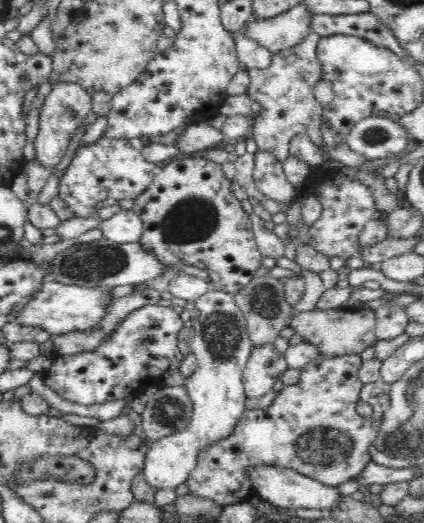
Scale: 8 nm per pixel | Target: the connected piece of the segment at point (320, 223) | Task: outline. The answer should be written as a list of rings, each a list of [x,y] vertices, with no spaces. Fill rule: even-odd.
[[[313,166],[304,181],[309,195],[318,196],[323,206],[323,215],[308,228],[310,238],[302,246],[315,248],[326,258],[342,258],[344,262],[359,256],[359,236],[366,225],[374,220],[377,212],[375,197],[370,188],[344,172],[334,172],[320,166]]]

